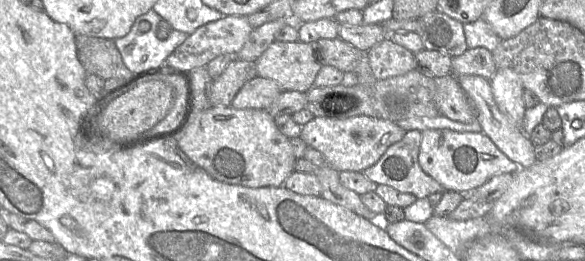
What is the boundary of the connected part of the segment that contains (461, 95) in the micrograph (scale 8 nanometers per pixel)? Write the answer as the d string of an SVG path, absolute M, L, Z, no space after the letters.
M452 74L435 77L434 102L440 115L453 121L471 123L475 120L469 99Z

